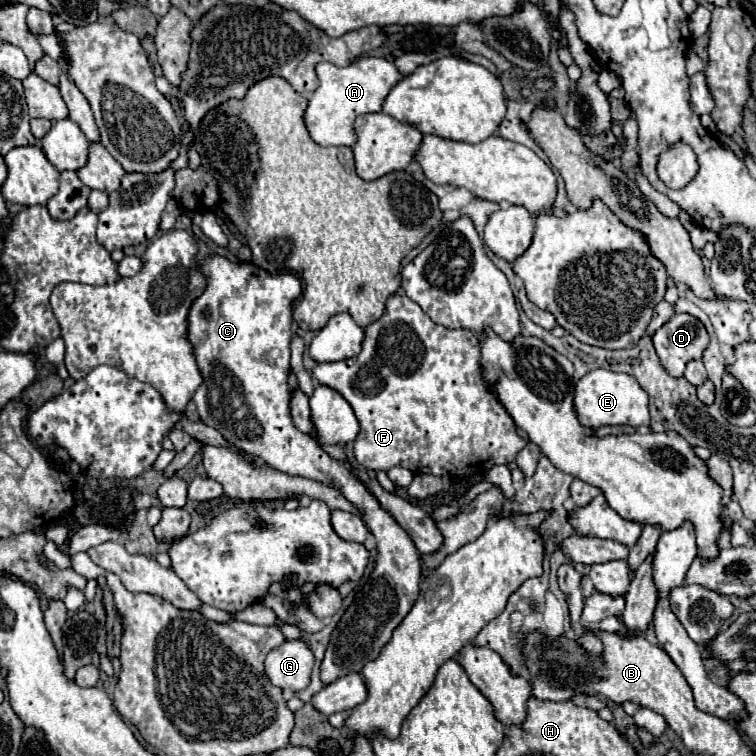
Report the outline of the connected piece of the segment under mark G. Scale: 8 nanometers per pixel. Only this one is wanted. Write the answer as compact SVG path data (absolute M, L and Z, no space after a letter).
M286 640L266 656L266 676L278 688L300 692L310 684L314 654L304 640Z

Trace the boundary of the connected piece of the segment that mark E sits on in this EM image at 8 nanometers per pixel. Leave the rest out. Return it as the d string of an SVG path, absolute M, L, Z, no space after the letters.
M592 370L588 376L578 380L574 390L574 408L578 412L580 424L588 428L600 428L606 424L630 424L634 428L650 422L648 416L648 394L640 388L638 380L630 374L620 374L612 370Z

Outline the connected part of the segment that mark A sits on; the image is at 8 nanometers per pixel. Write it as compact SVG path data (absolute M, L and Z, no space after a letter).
M364 56L352 62L346 68L338 68L330 62L322 62L316 66L320 86L314 90L304 122L320 146L354 146L358 136L354 132L354 120L362 114L382 112L382 104L388 96L388 92L404 78L400 70L394 66L394 62L388 62L384 58L372 58Z

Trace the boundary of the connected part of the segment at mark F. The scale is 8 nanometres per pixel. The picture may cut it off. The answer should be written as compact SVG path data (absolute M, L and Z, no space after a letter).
M392 294L386 300L384 314L366 326L362 352L348 360L318 364L312 370L312 378L338 390L352 406L360 422L354 456L364 468L388 470L402 466L414 474L426 474L428 468L434 476L468 476L480 468L486 472L496 464L512 462L528 444L528 440L518 436L512 418L506 412L496 412L498 400L482 382L478 360L480 348L474 332L438 326L408 296Z

